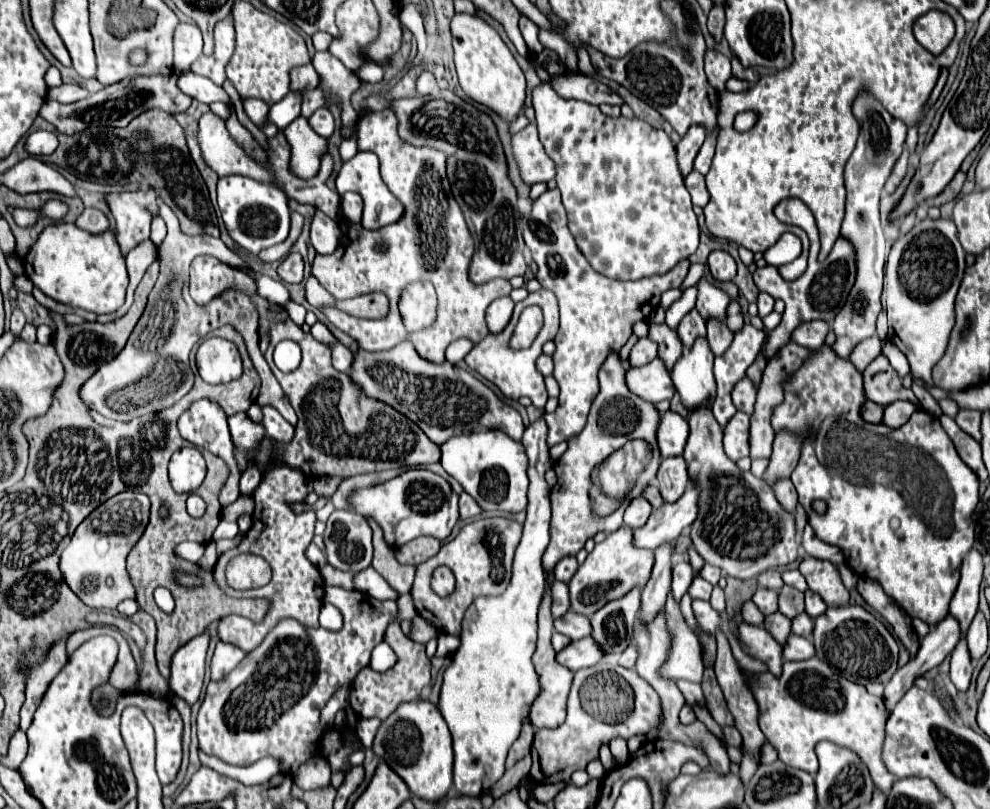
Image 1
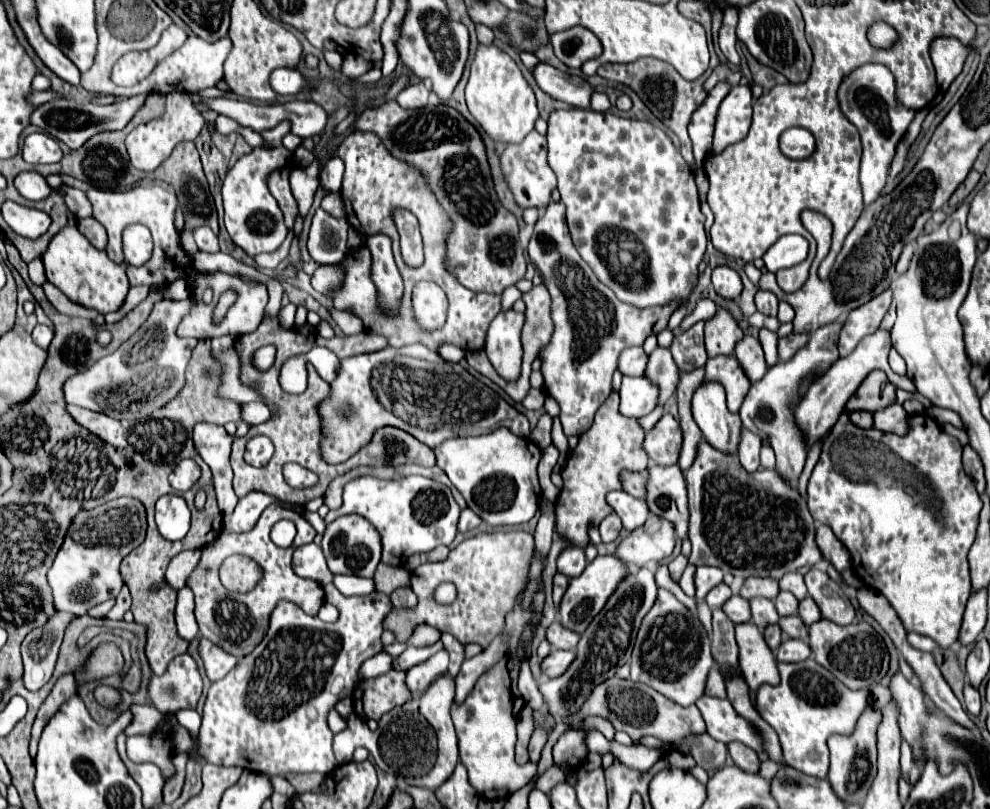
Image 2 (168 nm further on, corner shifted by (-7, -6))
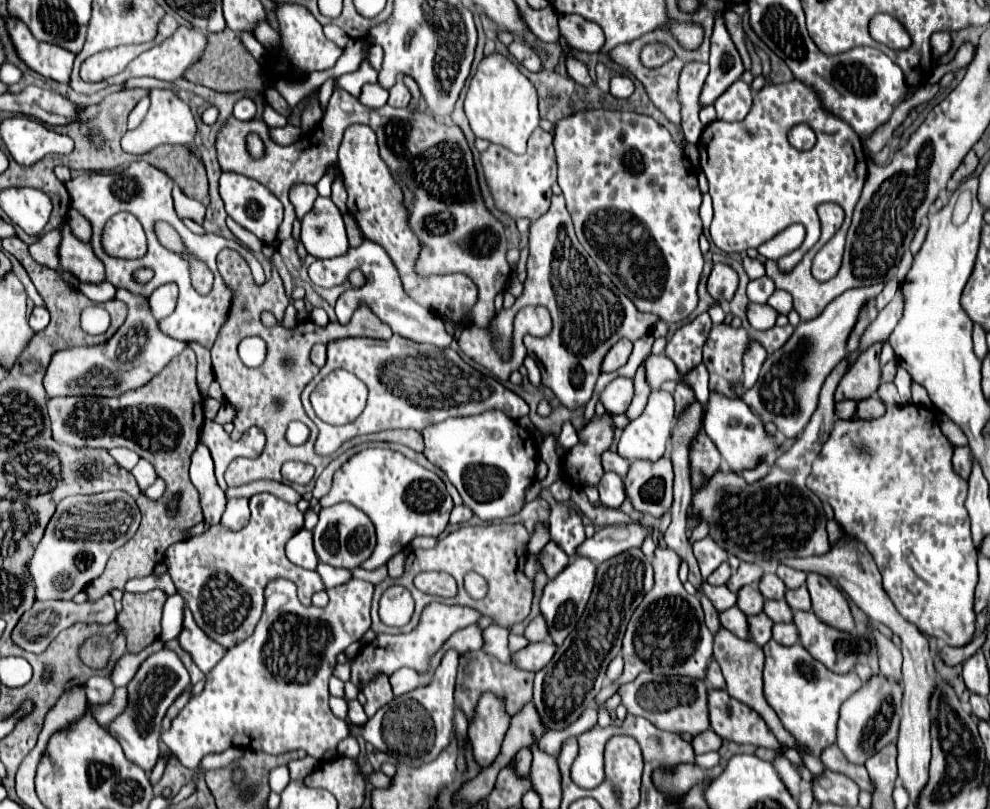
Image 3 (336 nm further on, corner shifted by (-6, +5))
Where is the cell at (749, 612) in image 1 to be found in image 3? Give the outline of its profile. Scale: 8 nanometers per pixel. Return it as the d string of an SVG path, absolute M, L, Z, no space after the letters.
M705 582L703 584L703 592L705 592L705 596L713 602L713 606L719 612L723 612L723 610L727 610L727 608L731 608L731 606L737 604L737 594L731 592L731 590L727 590L727 586L709 586Z

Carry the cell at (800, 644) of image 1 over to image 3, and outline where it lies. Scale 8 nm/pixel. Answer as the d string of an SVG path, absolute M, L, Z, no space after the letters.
M775 624L773 626L773 640L783 646L791 646L791 644L799 642L797 628L793 624Z

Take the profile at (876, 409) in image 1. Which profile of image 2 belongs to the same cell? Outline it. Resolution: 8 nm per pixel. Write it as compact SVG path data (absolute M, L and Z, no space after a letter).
M854 411L850 413L850 421L862 429L870 429L872 427L872 413L868 411Z

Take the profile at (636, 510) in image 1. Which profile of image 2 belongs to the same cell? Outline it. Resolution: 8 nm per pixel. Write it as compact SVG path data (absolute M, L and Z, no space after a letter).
M610 491L606 495L606 501L612 507L612 511L622 519L622 525L628 531L636 529L638 525L644 525L648 517L648 507L644 505L644 499L628 497L628 493L624 491Z

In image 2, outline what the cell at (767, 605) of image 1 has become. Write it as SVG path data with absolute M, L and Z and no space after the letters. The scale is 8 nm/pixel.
M762 597L750 599L750 611L752 611L752 623L758 629L764 629L768 625L774 625L780 619L780 615L776 613L774 601L770 601L770 599L762 599Z

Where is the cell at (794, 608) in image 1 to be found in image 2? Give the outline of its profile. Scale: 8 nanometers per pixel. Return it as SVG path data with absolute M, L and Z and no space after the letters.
M780 591L778 597L774 599L774 605L776 605L776 611L778 615L794 615L796 609L798 609L798 599L792 597L792 593L788 591Z

